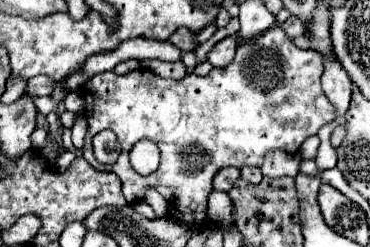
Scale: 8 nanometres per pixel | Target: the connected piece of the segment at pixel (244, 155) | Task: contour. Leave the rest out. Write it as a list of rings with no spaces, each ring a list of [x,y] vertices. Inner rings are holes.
[[[273,26],[269,28],[267,32],[259,34],[257,38],[251,38],[251,40],[241,40],[239,46],[237,46],[237,52],[235,52],[235,58],[229,66],[225,68],[213,68],[209,72],[209,76],[201,78],[197,74],[187,74],[183,80],[165,80],[145,68],[139,68],[139,70],[133,70],[129,74],[123,74],[123,76],[117,76],[115,72],[101,72],[101,74],[95,74],[93,78],[89,78],[85,84],[83,84],[83,92],[85,92],[85,118],[87,118],[87,124],[89,124],[89,130],[87,130],[87,136],[85,136],[85,148],[83,148],[83,158],[95,168],[95,170],[105,170],[105,172],[113,172],[121,178],[123,182],[123,196],[127,198],[129,204],[133,202],[139,202],[145,198],[145,188],[155,188],[167,202],[169,202],[169,216],[173,216],[175,220],[191,226],[191,228],[205,228],[209,224],[209,218],[207,218],[207,196],[211,194],[213,190],[213,178],[215,174],[221,170],[221,168],[227,168],[227,166],[235,166],[235,168],[241,168],[241,166],[261,166],[263,162],[263,156],[265,152],[269,150],[285,150],[285,152],[297,152],[301,148],[301,144],[309,138],[309,136],[315,136],[317,130],[323,126],[323,124],[329,124],[335,120],[335,110],[331,106],[331,102],[325,98],[323,90],[321,90],[321,82],[319,82],[319,76],[323,74],[323,60],[317,52],[313,50],[301,50],[297,48],[291,38],[283,32],[281,26]],[[101,130],[113,130],[115,136],[117,136],[117,142],[121,144],[121,154],[117,158],[115,164],[99,164],[93,156],[93,146],[91,146],[91,138],[101,132]],[[141,138],[153,138],[159,146],[159,152],[161,152],[161,164],[157,168],[155,174],[149,174],[149,176],[141,176],[141,174],[135,174],[135,170],[131,168],[129,164],[129,150],[141,140]]]

